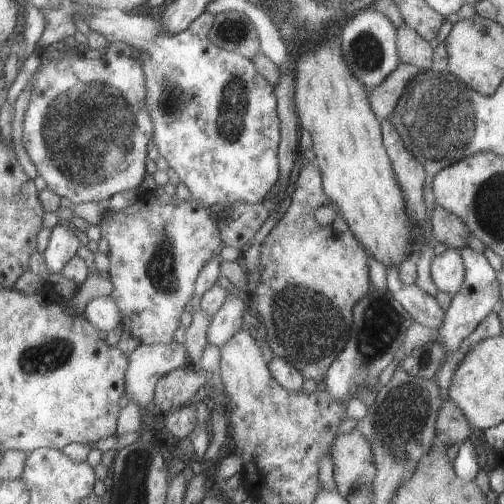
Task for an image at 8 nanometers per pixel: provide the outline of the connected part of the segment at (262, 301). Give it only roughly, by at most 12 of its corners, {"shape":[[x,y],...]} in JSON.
{"shape":[[320,169],[260,247],[251,311],[273,356],[325,380],[369,253]]}

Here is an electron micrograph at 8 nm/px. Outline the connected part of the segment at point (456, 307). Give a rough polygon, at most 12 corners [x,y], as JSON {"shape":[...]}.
{"shape":[[459,251],[466,272],[438,328],[446,356],[501,301],[486,256]]}

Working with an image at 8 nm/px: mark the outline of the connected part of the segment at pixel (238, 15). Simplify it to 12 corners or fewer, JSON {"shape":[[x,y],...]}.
{"shape":[[240,11],[215,16],[208,38],[248,60],[261,50],[256,25]]}

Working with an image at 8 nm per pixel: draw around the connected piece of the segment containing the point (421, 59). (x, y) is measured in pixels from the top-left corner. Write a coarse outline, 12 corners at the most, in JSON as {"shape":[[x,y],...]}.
{"shape":[[410,26],[396,30],[401,63],[431,69],[435,47]]}

